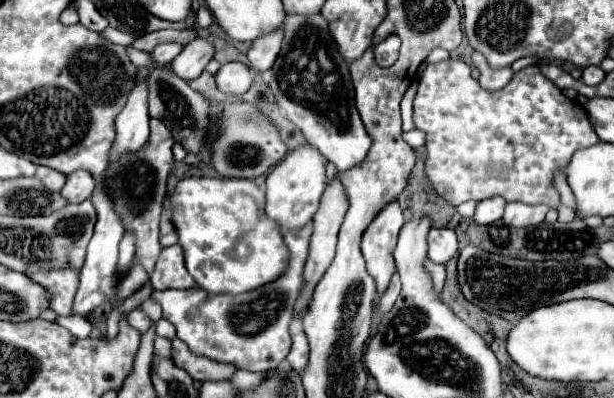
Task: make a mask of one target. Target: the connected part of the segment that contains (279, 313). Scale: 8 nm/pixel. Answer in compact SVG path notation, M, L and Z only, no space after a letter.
M311 224L299 232L285 234L289 264L283 276L273 280L273 284L263 284L263 288L255 288L239 296L211 296L203 292L203 288L153 290L151 300L161 306L163 318L175 326L177 338L181 338L193 354L221 364L233 364L237 370L273 370L287 358L287 352L291 350L289 324L295 316L295 300L303 290L303 266L309 250L309 236Z

